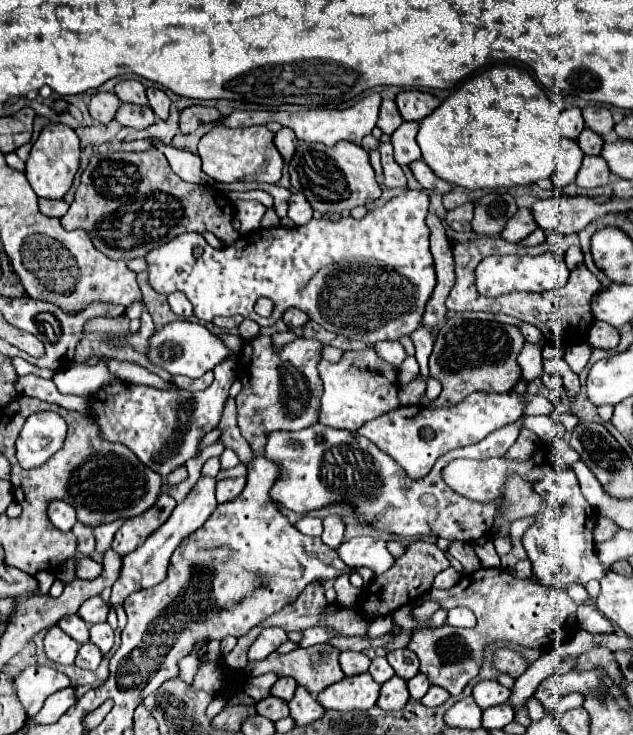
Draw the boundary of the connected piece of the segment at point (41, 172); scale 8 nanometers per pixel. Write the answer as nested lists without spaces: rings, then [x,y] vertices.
[[[50,124],[42,130],[38,140],[34,142],[32,152],[26,160],[24,176],[28,178],[38,198],[62,200],[74,182],[74,174],[78,170],[78,158],[80,158],[80,140],[76,132],[64,124]]]

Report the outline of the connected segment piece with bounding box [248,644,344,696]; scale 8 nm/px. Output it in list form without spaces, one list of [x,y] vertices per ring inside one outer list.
[[[316,644],[316,646],[310,646],[310,648],[296,648],[290,654],[282,654],[282,656],[278,656],[274,652],[272,656],[268,656],[268,660],[248,664],[248,674],[250,676],[260,676],[260,674],[266,674],[266,672],[278,672],[280,676],[294,678],[300,686],[308,688],[308,692],[312,692],[316,696],[324,688],[328,688],[334,682],[344,678],[344,672],[340,670],[340,664],[338,664],[338,654],[340,652],[336,648],[332,648],[330,644]]]

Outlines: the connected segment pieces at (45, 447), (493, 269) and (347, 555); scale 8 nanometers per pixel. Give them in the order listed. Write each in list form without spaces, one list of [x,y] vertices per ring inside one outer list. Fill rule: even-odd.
[[[56,412],[32,414],[16,442],[16,458],[22,468],[44,464],[64,444],[66,424]]]
[[[546,252],[538,256],[488,256],[476,268],[476,288],[484,296],[500,296],[504,292],[544,292],[560,288],[568,282],[568,266],[564,256]]]
[[[356,536],[340,544],[338,556],[340,560],[344,560],[344,564],[352,568],[358,568],[358,566],[372,568],[374,574],[386,572],[394,564],[392,554],[386,550],[386,540],[372,538],[372,536]]]

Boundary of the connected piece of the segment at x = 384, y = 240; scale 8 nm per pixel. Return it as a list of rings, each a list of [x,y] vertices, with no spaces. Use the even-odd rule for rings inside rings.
[[[406,190],[386,202],[382,208],[368,212],[362,220],[354,220],[352,216],[342,218],[340,222],[312,218],[308,224],[294,228],[258,228],[256,232],[240,236],[236,244],[228,244],[220,250],[208,246],[200,234],[184,232],[168,244],[146,254],[148,284],[164,296],[176,290],[184,292],[194,306],[194,316],[204,322],[210,322],[214,316],[240,314],[258,322],[260,326],[272,326],[288,308],[298,308],[322,328],[342,334],[350,340],[362,340],[366,344],[376,344],[380,340],[400,340],[420,326],[424,306],[436,284],[434,260],[428,250],[428,226],[424,222],[429,203],[426,190]],[[194,246],[202,246],[204,254],[194,258]],[[262,296],[274,302],[274,312],[270,318],[260,318],[254,312],[254,304]]]

